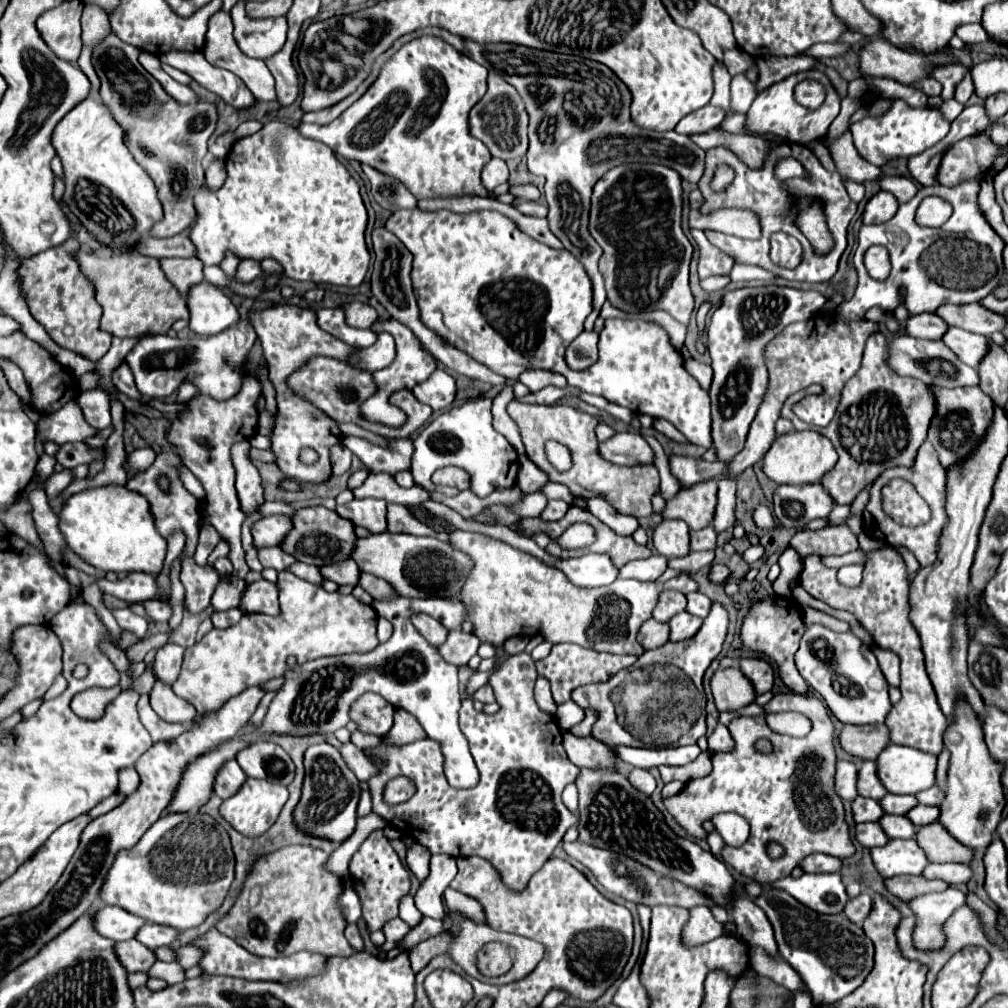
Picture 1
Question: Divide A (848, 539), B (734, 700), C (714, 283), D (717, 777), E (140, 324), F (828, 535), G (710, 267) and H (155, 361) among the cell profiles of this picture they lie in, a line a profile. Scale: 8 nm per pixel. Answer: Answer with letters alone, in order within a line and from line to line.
A F
B
C
D
E
G
H

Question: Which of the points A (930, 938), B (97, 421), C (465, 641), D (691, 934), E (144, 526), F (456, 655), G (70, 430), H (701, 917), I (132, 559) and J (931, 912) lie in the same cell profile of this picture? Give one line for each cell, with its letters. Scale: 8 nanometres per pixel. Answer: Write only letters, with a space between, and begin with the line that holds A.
A J
B
C F
D H
E I
G

